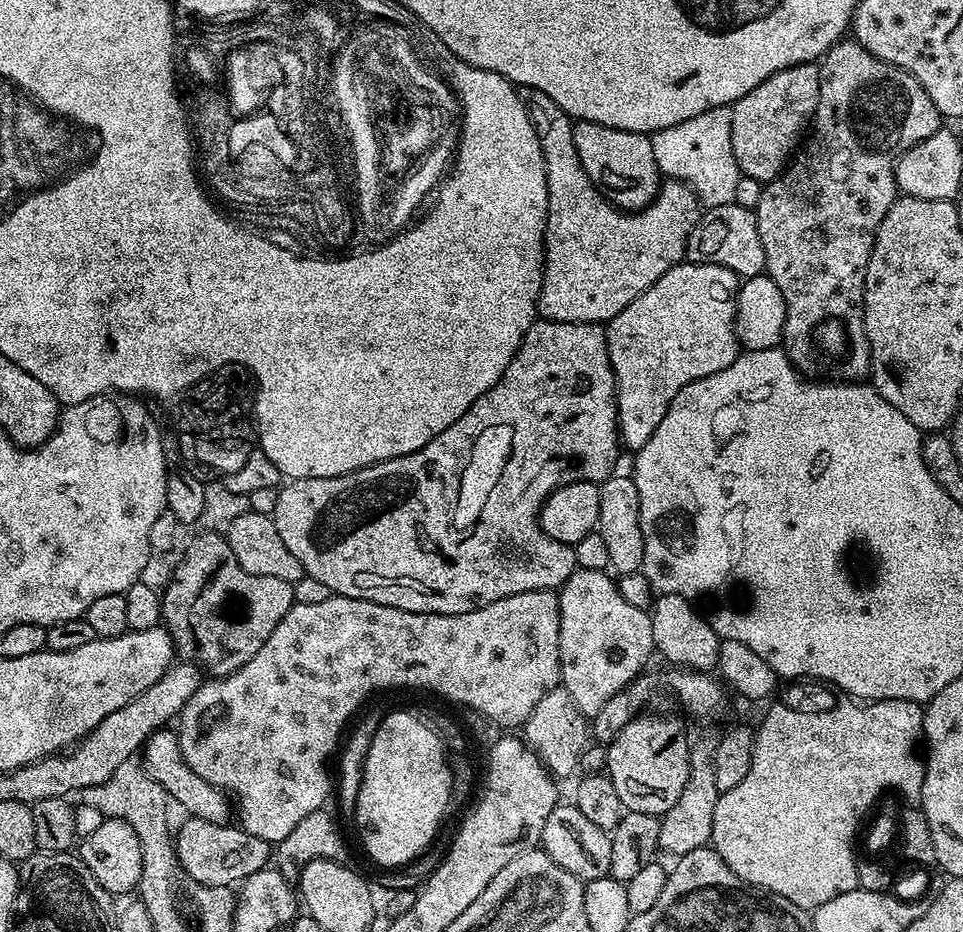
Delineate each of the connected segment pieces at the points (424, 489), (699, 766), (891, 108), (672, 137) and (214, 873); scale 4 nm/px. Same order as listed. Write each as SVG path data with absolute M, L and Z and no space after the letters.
M540 318L537 319L535 324L530 326L530 330L526 330L526 334L522 338L522 342L518 346L510 366L506 366L502 378L498 378L498 382L494 386L490 386L490 390L486 390L486 394L482 394L482 398L478 398L478 402L474 402L474 406L470 406L470 410L466 410L466 414L462 414L462 418L458 418L458 422L446 426L446 430L442 430L442 434L438 434L438 438L426 442L426 446L422 446L422 450L414 450L414 454L406 454L398 458L383 460L377 464L366 466L362 470L354 470L350 474L342 474L334 478L288 480L278 491L278 506L274 506L271 517L274 526L278 526L278 534L282 538L282 542L286 542L286 547L290 549L290 554L294 554L294 558L298 558L298 562L302 562L304 575L310 578L318 578L318 582L323 582L326 586L330 586L330 590L337 596L349 596L355 600L378 602L379 604L394 606L398 610L406 610L407 612L429 612L430 614L446 614L447 616L450 614L466 614L470 610L478 610L482 606L490 606L490 602L498 602L502 598L510 598L514 594L526 594L534 590L542 590L543 592L559 590L568 581L570 574L574 574L577 569L576 549L571 544L563 544L554 538L550 538L550 534L546 534L546 530L542 530L540 525L540 508L555 488L561 488L579 480L591 480L593 482L607 480L609 476L613 475L615 468L612 467L615 466L620 452L622 453L622 441L620 439L620 419L616 417L616 379L614 378L614 370L610 366L607 331L598 324L567 324L566 322Z
M704 736L700 741L691 745L688 753L688 777L686 778L686 790L682 790L682 798L670 806L670 810L664 813L661 824L661 836L659 847L668 851L672 858L679 858L690 854L690 850L698 850L705 847L712 839L714 830L714 806L718 806L720 791L714 779L714 750L717 737Z
M844 38L833 44L824 53L818 67L820 70L818 106L812 116L810 135L803 141L802 150L795 153L794 159L789 163L788 167L776 179L769 180L764 184L764 193L754 211L756 221L758 222L758 238L762 238L762 250L766 250L766 262L764 263L766 275L776 283L778 290L782 290L782 298L786 302L786 322L784 323L784 339L782 341L785 354L792 358L795 357L795 352L808 352L811 348L813 350L814 329L817 325L825 318L838 319L844 324L844 328L848 334L850 347L847 349L846 359L848 358L848 372L852 375L849 377L864 382L869 379L872 371L870 342L866 338L866 330L864 329L866 266L870 262L870 254L876 241L878 226L882 222L882 218L886 218L886 210L890 210L892 203L898 199L896 163L900 161L901 154L907 148L912 148L918 142L930 138L930 134L941 131L942 124L940 123L942 123L942 117L940 111L934 106L934 102L930 102L930 94L926 94L926 90L922 90L922 86L912 77L910 72L902 70L893 64L888 64L885 60L880 60L874 54L870 54L870 50L866 50L861 44L857 44L855 39Z
M724 110L694 114L678 126L666 126L666 130L651 133L654 146L654 162L658 162L661 177L680 180L684 184L692 180L718 178L724 180L724 164L733 164L734 146L730 146L728 137L729 113Z
M188 816L185 821L174 832L176 858L182 872L184 868L185 874L200 888L239 886L246 878L250 878L250 874L258 874L258 870L269 867L273 859L273 845L262 838L254 838L254 834L235 823L206 822L206 818L193 816Z

